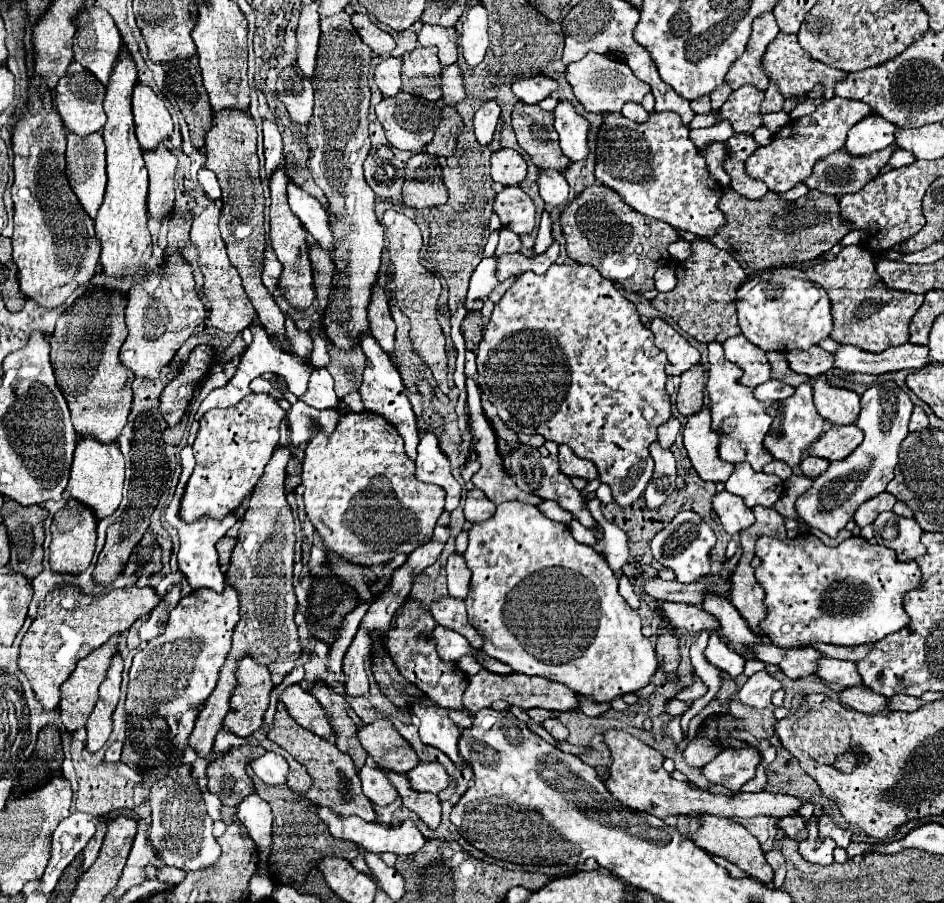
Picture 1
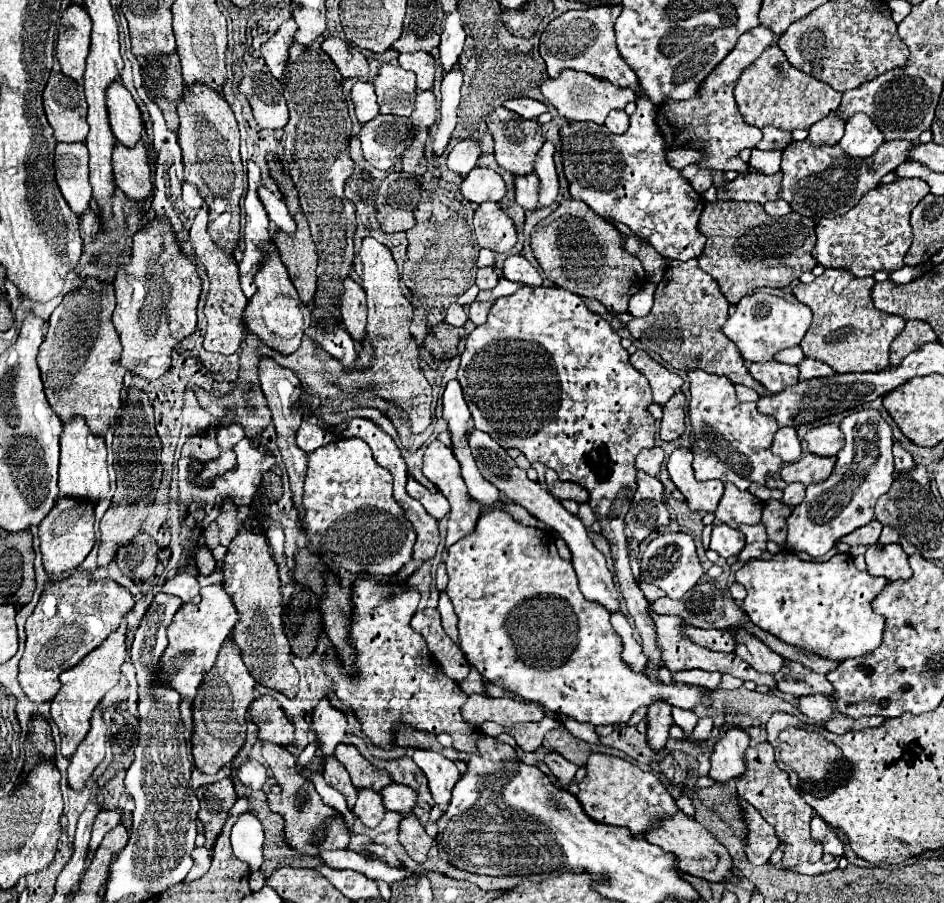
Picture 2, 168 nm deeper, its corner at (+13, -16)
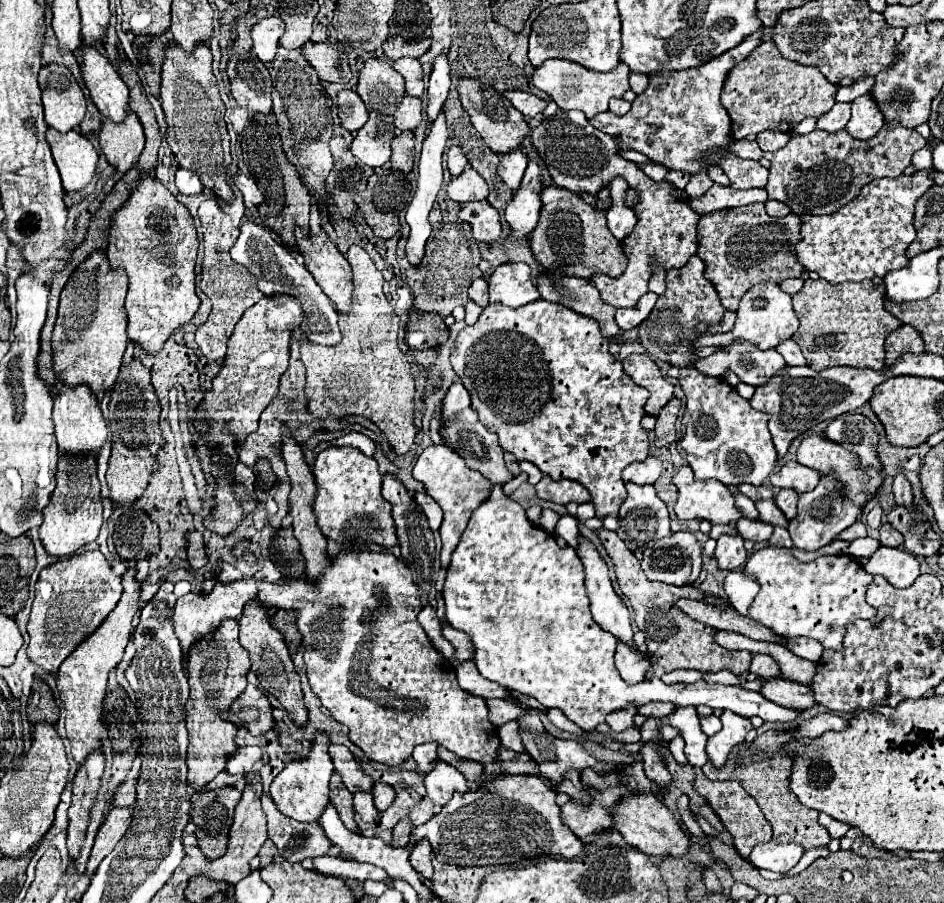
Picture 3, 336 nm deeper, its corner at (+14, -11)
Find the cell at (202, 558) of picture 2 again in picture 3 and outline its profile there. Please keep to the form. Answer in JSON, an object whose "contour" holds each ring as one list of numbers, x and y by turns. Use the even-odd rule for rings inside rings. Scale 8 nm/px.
{"contour":[[198,531,188,533,188,563,192,569,200,569,208,563,208,557,204,553,204,539]]}

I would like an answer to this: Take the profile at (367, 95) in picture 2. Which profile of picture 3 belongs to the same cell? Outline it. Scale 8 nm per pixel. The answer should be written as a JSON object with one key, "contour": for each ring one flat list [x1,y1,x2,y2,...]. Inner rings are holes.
{"contour":[[344,89,338,93,338,117,340,125,350,133,356,133,360,127,364,127,368,121,368,109,356,91]]}

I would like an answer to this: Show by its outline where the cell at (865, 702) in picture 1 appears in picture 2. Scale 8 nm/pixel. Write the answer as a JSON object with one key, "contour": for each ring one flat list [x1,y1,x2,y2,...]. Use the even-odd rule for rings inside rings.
{"contour":[[803,696,799,710,803,714,807,714,811,720,815,722,827,722,835,716,835,708,833,708,833,700,827,696]]}

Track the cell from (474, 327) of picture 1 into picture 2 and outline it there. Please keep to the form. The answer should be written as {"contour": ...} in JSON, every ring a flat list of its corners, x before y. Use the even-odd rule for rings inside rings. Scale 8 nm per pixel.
{"contour":[[447,322,437,324,435,328,431,328,427,332,427,338,423,342,423,346,439,360,451,360,453,356,457,356,457,346,459,340,465,336,465,328,455,328,449,326]]}

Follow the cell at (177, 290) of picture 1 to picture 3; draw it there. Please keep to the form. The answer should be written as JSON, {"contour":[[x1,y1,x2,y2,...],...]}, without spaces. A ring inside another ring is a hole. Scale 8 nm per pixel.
{"contour":[[142,173,140,183,130,191,128,201,112,215,110,239,108,239,108,261,110,265,122,267,128,273,130,285,126,295,126,313,128,313,128,337,142,345,148,353,156,353,162,349,164,341,172,335,174,329,188,323,194,313,198,311,198,297,194,285,194,265,196,265,196,251,198,251,198,237,194,219,188,209,176,201,176,197,150,173]]}

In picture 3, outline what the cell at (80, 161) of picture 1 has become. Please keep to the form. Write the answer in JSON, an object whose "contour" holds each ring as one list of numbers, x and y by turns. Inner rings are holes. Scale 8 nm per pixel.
{"contour":[[48,127,46,139,54,163,60,171,64,189,80,191,82,187,86,187,96,175,96,163,98,163,98,153,92,147,92,143,76,129,68,133,60,133]]}

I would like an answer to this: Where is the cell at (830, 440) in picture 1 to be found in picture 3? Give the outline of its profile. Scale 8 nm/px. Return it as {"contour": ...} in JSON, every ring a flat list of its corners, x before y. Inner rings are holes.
{"contour":[[796,461,784,463,776,473,770,475,770,483,780,489,794,489,796,493,812,491,820,481,820,473,808,469]]}

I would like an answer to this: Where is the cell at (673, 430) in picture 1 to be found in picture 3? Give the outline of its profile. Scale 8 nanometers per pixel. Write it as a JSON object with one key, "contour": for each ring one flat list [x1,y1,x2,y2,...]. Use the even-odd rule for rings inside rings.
{"contour":[[648,457,646,461,632,463,622,471,624,481,636,483,636,485,652,485,662,473,662,461,656,457]]}

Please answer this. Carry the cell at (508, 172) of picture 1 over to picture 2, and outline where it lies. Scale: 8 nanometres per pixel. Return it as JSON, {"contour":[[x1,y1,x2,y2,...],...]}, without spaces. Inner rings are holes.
{"contour":[[473,168,473,172,469,172,461,184,461,194,471,200,471,202,499,202,505,194,507,194,507,186,501,178,501,174,497,174,491,168]]}

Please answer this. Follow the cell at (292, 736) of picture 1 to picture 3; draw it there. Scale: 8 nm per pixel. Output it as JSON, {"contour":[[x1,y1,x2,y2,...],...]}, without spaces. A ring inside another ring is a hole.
{"contour":[[262,795,262,809,268,817,268,839,274,841,278,855,286,861,302,863,304,859,314,859,324,855,332,843,324,835,324,829,318,823,298,823,284,817,272,803,268,795]]}

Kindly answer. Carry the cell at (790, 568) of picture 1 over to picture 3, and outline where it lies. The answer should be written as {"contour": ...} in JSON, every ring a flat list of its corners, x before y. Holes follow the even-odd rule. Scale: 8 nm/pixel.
{"contour":[[770,545,750,555,744,573,754,575,762,587,750,605,750,619,782,637,810,637,826,649,840,649,848,623,876,615,876,609,866,603,866,587,872,575,850,555,802,563,790,549]]}

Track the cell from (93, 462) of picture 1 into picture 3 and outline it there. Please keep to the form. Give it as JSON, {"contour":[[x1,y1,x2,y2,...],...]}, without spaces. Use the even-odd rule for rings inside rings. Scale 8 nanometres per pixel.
{"contour":[[60,385,54,397,54,425,56,425,56,439,58,439,60,453,72,453,72,455,98,453,108,435,106,421,102,417,98,399,84,385,76,385,76,387]]}

